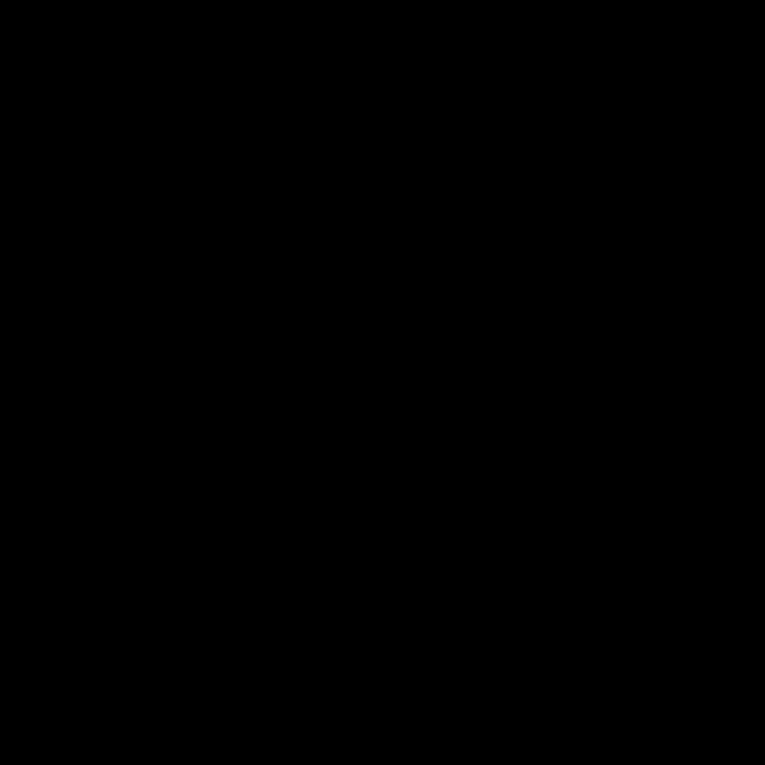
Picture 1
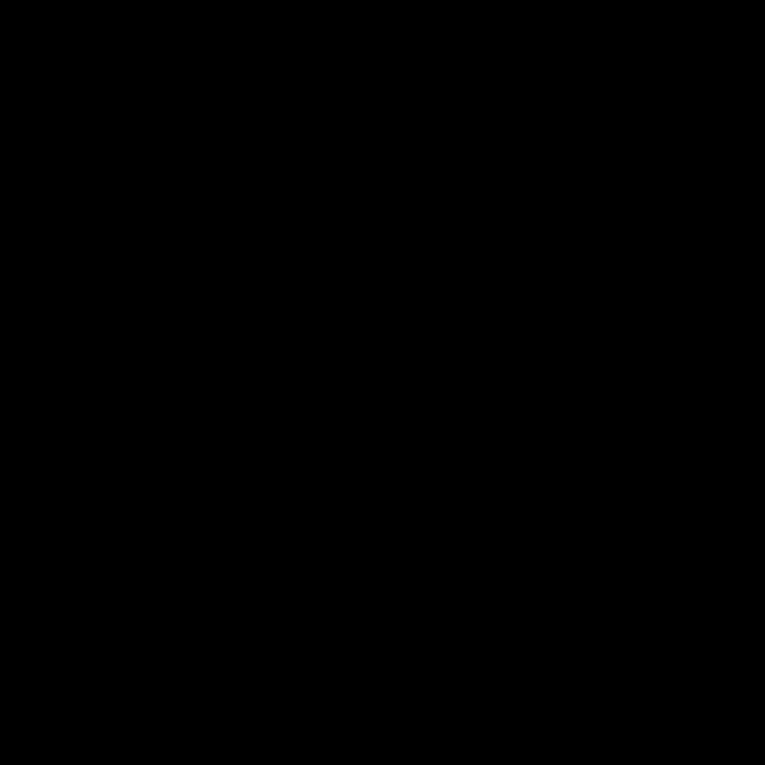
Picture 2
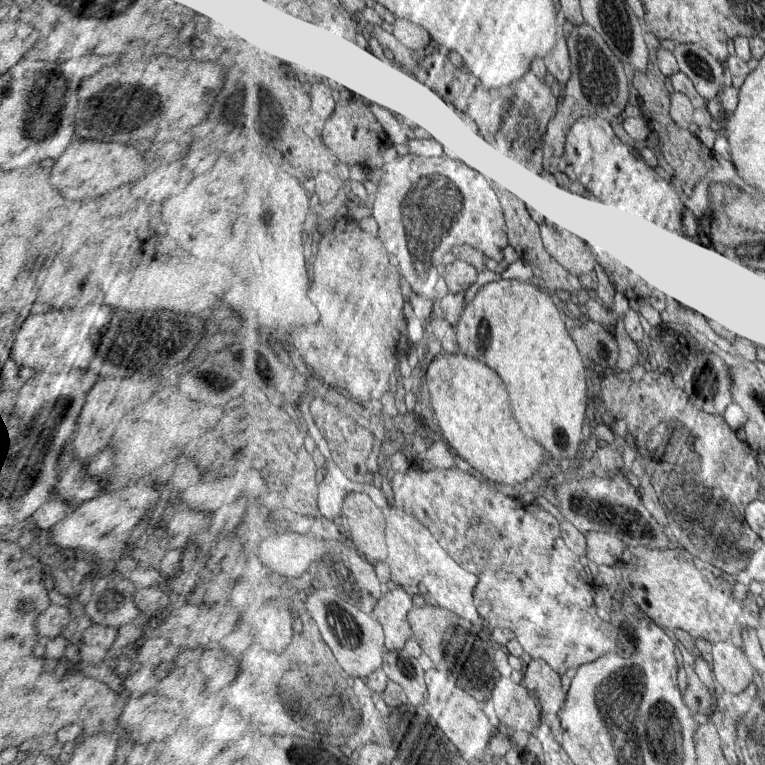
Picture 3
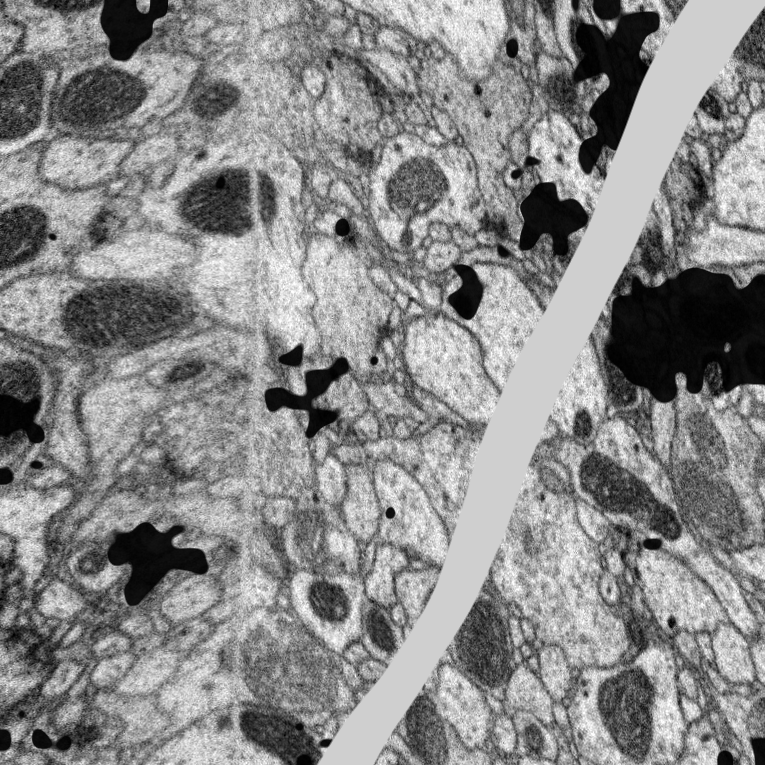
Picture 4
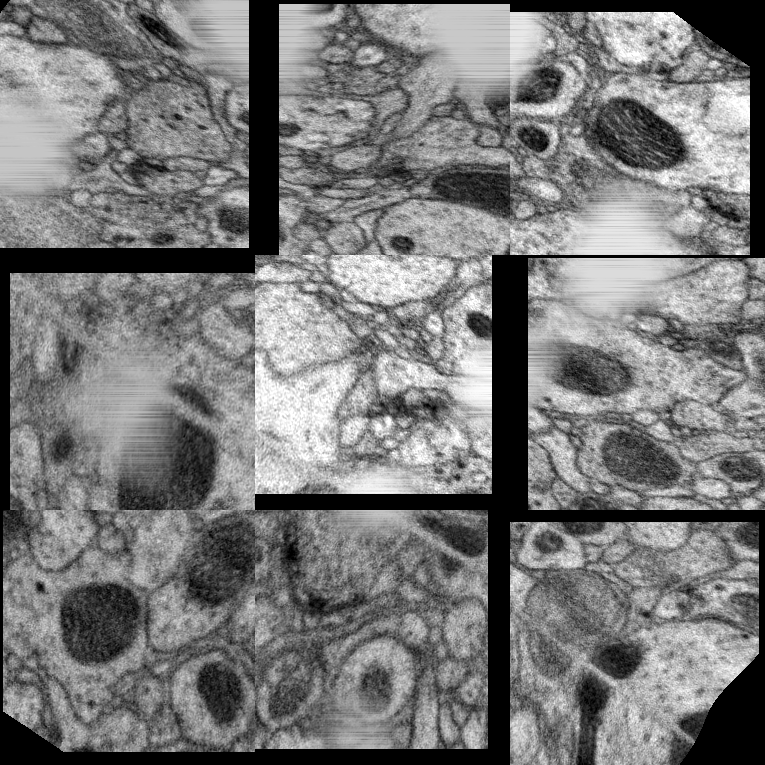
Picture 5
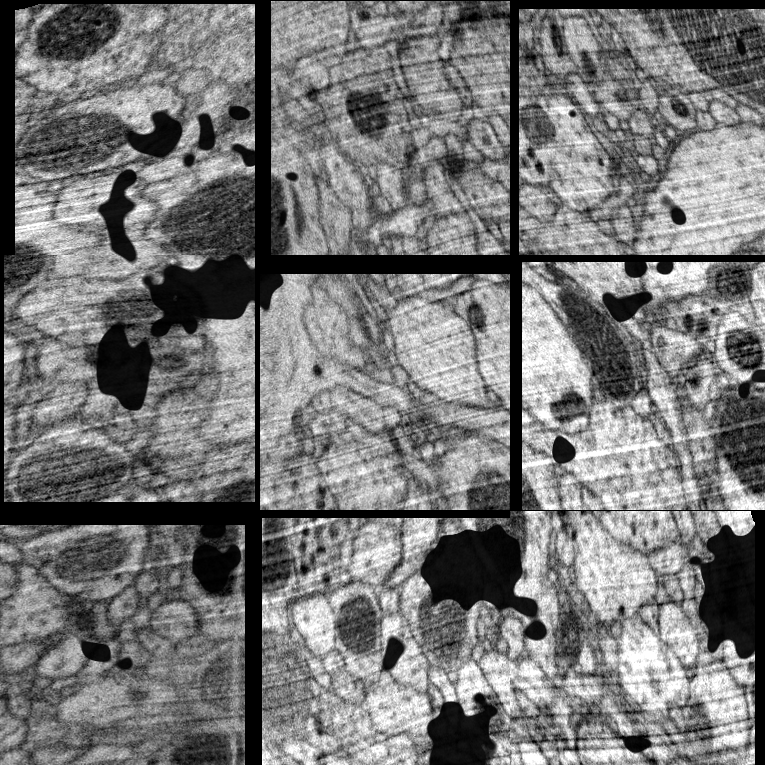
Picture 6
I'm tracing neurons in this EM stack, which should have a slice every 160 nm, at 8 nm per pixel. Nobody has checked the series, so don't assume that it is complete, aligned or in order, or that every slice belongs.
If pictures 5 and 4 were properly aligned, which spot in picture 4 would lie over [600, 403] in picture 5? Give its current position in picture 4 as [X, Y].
[501, 576]

